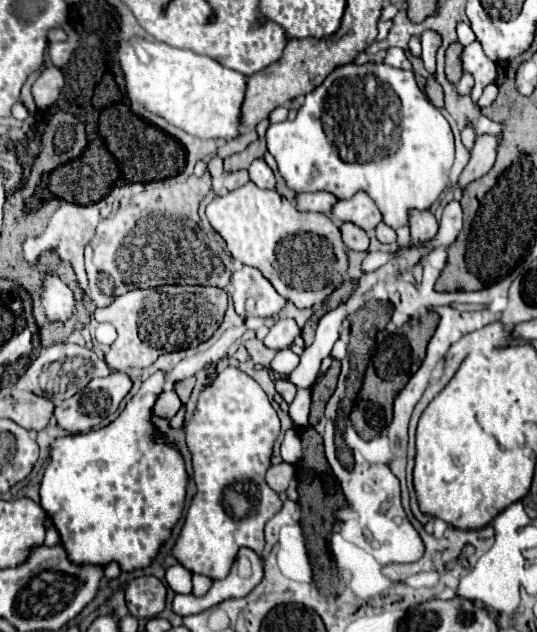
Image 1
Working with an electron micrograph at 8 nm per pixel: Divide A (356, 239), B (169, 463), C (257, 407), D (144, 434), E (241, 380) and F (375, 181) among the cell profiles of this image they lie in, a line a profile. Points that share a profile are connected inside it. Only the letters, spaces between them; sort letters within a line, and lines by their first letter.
A
B D
C E
F

